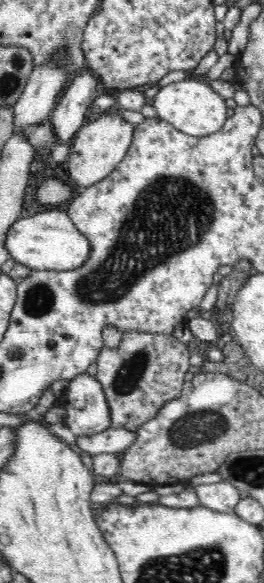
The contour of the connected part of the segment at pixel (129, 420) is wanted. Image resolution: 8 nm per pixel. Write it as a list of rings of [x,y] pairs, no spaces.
[[[136,331],[124,332],[120,344],[116,348],[106,346],[100,349],[96,358],[97,381],[104,390],[104,398],[108,401],[109,428],[136,431],[141,423],[148,422],[168,399],[174,398],[189,375],[190,349],[174,338],[173,334],[152,334]]]

